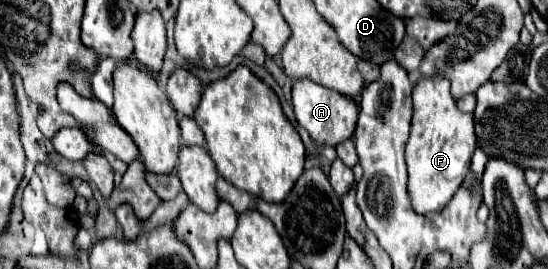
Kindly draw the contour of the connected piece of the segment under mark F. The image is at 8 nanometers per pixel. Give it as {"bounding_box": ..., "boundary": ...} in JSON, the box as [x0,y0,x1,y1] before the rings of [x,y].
{"bounding_box":[405,74,477,214],"boundary":[[[435,74],[435,78],[419,78],[413,88],[413,120],[411,120],[409,142],[405,146],[405,160],[409,172],[409,196],[413,208],[419,214],[437,214],[449,204],[449,198],[453,198],[453,194],[463,184],[469,172],[473,150],[477,148],[473,114],[465,114],[457,108],[457,100],[451,96],[449,86],[451,82],[443,78],[443,74]]]}

